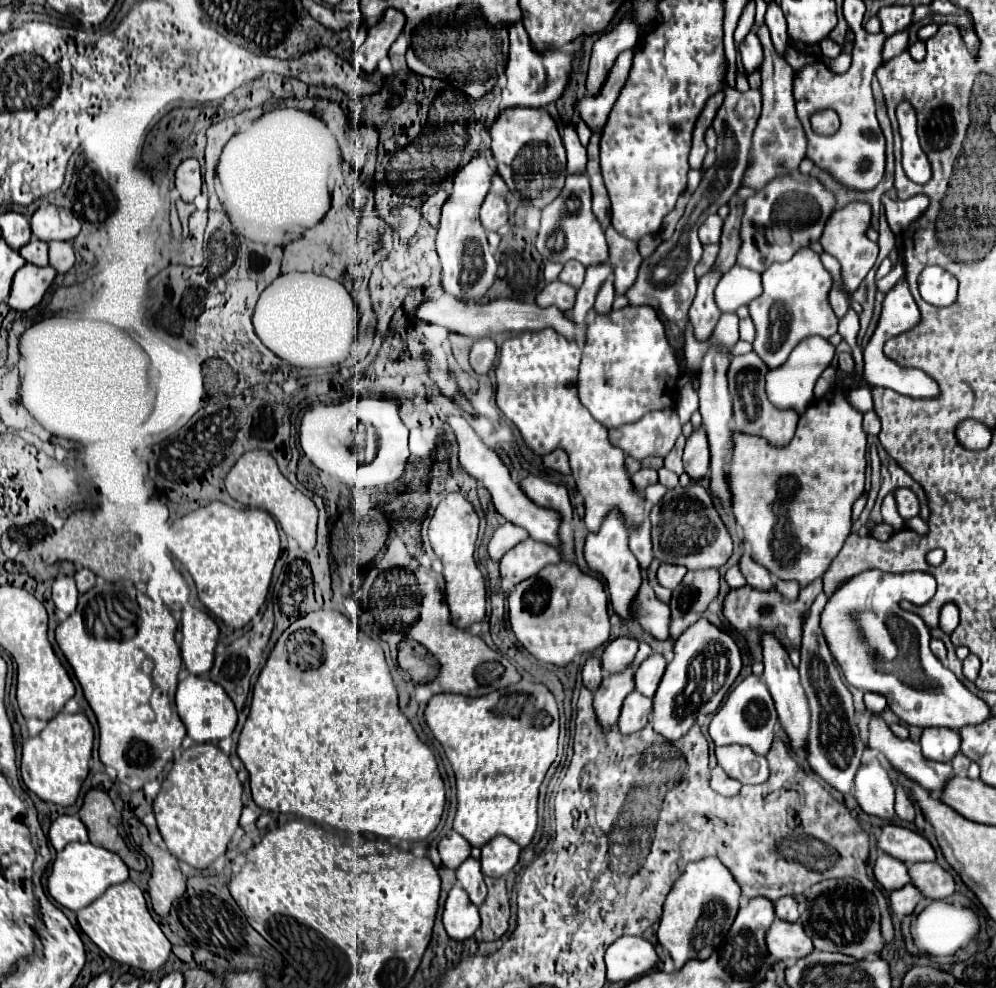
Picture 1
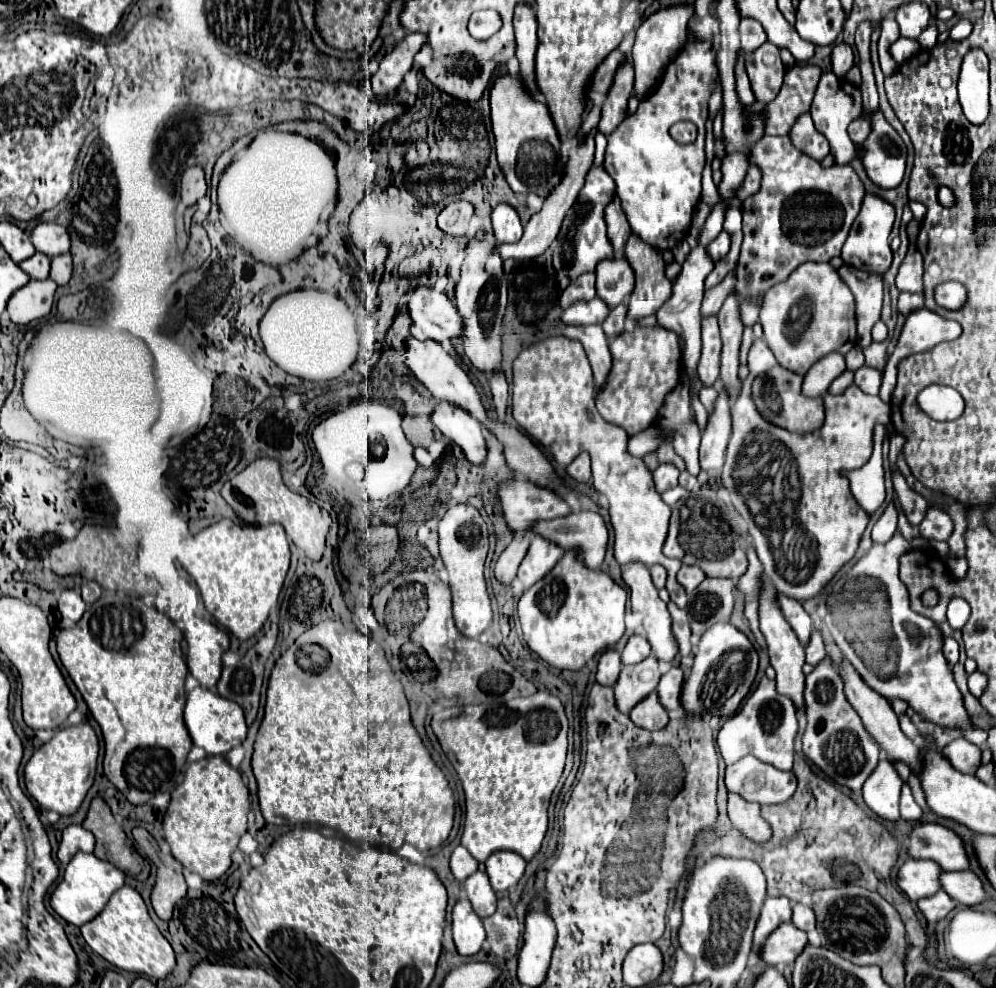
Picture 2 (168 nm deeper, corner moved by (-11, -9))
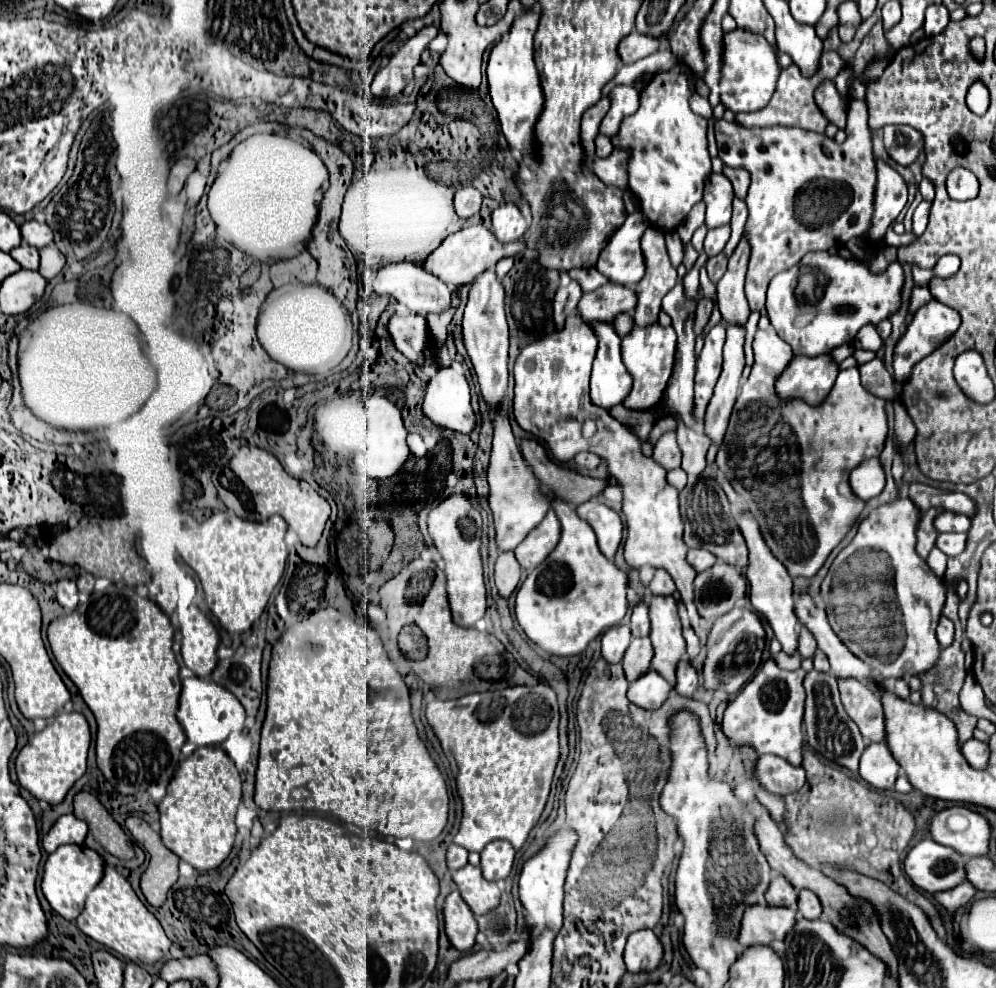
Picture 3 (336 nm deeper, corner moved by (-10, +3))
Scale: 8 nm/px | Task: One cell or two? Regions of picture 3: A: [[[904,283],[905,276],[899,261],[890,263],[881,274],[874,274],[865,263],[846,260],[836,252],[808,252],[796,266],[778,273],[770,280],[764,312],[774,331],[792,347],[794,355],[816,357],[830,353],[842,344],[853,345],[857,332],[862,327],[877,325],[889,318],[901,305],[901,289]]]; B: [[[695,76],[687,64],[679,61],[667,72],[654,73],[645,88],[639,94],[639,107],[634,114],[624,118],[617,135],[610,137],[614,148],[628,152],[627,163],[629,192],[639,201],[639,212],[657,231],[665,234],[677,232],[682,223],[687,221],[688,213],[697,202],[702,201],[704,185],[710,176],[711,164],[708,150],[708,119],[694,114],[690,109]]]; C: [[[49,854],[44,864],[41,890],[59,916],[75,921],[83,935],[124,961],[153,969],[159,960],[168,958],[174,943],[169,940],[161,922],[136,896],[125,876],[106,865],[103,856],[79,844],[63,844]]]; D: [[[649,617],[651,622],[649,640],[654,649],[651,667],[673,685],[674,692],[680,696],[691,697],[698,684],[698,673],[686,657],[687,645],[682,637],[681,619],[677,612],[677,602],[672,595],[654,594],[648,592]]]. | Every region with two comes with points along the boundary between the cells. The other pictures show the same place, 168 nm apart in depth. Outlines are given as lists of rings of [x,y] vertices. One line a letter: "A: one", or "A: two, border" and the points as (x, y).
A: one
B: one
C: two, border (106, 865), (103, 875), (97, 885), (87, 895), (85, 903), (75, 920)
D: two, border (685, 656), (675, 665), (673, 685)

